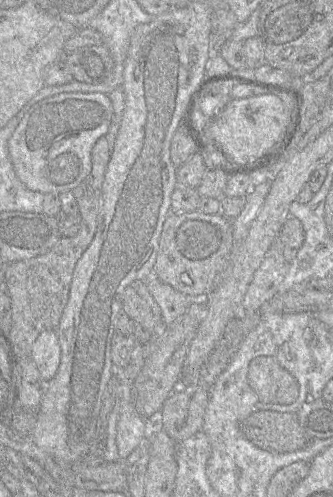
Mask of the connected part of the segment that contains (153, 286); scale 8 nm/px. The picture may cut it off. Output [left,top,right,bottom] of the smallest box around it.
[145,276,191,326]

